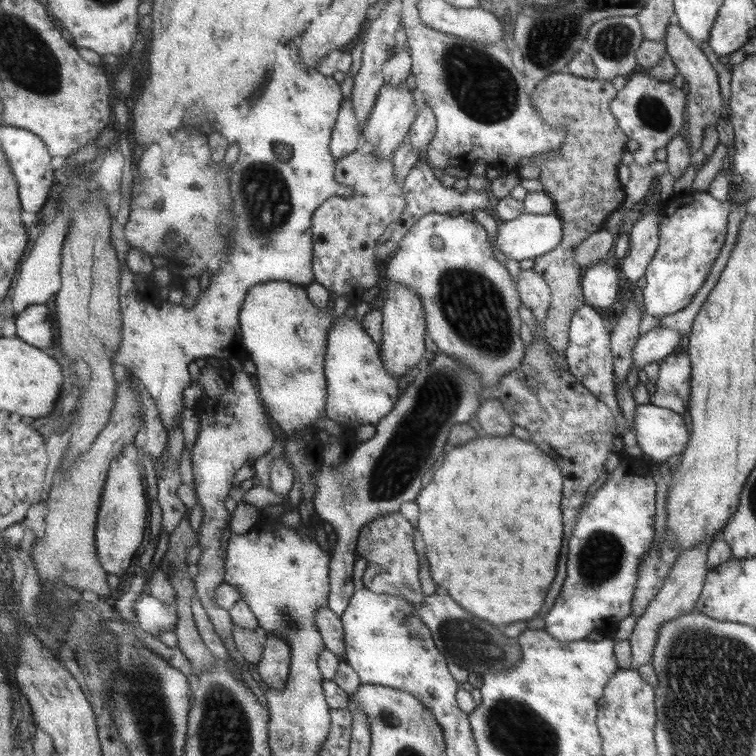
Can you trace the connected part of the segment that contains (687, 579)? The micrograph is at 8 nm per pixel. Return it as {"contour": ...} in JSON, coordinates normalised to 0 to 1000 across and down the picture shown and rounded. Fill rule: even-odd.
{"contour":[[[930,717],[925,720],[922,725],[911,725],[906,730],[898,730],[893,746],[888,749],[880,770],[877,770],[877,778],[869,783],[869,788],[858,796],[856,807],[851,810],[848,817],[843,817],[843,825],[840,825],[840,833],[832,844],[832,854],[837,860],[837,886],[848,878],[856,878],[861,876],[861,862],[864,857],[869,854],[866,847],[869,847],[869,836],[872,836],[872,828],[882,820],[890,820],[890,817],[898,817],[903,812],[911,812],[919,799],[922,799],[922,791],[930,780],[930,772],[933,772],[933,762],[938,757],[935,751],[935,728],[938,728],[940,717]]]}

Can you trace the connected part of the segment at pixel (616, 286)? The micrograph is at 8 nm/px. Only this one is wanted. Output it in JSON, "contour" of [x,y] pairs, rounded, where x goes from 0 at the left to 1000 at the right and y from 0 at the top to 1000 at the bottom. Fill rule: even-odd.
{"contour":[[[800,344],[787,349],[784,354],[776,354],[771,365],[771,386],[776,394],[776,405],[795,410],[811,405],[821,386],[821,362],[824,360],[811,344]]]}

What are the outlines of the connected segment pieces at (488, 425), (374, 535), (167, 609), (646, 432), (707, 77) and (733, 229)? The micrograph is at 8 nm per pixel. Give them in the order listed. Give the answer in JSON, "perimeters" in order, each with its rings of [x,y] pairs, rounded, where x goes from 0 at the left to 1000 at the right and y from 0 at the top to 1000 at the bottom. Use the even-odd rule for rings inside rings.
{"perimeters":[[[[642,526],[631,548],[631,556],[639,566],[639,574],[644,577],[676,577],[681,566],[681,556],[676,553],[676,545],[668,540],[668,534],[660,526],[652,529]]],[[[530,677],[507,683],[480,698],[472,733],[488,741],[488,751],[483,757],[485,778],[501,786],[530,788],[549,799],[557,799],[565,794],[565,786],[560,786],[557,767],[554,767],[557,743],[549,730],[549,704],[552,704],[549,693],[544,693]]],[[[192,786],[181,799],[181,815],[184,815],[184,831],[197,836],[208,844],[213,833],[231,836],[237,825],[237,794],[234,799],[221,799],[218,794],[210,794],[205,788]]],[[[843,534],[837,574],[851,603],[877,614],[885,603],[903,601],[911,585],[901,548],[866,534]]],[[[885,32],[882,42],[880,42],[880,50],[874,56],[880,58],[882,74],[890,79],[890,85],[896,87],[896,95],[906,103],[906,111],[909,111],[909,143],[906,143],[906,151],[909,151],[909,169],[911,169],[911,198],[917,204],[930,190],[933,169],[946,167],[951,159],[964,156],[964,140],[962,140],[962,135],[954,132],[948,93],[940,87],[938,77],[933,77],[933,71],[922,61],[922,56],[901,34]]],[[[967,270],[964,294],[962,294],[959,323],[956,323],[951,339],[948,339],[948,344],[946,344],[946,349],[943,349],[938,365],[933,368],[930,378],[927,378],[927,381],[922,384],[922,389],[917,392],[914,402],[911,402],[906,410],[901,410],[901,413],[893,413],[893,415],[882,415],[882,418],[877,418],[877,421],[872,423],[872,434],[893,437],[893,439],[898,439],[901,444],[909,447],[909,442],[914,439],[914,431],[917,431],[917,423],[919,423],[922,413],[927,410],[927,405],[930,405],[930,399],[935,397],[935,392],[938,392],[938,386],[943,384],[943,378],[948,376],[948,368],[951,368],[951,362],[956,360],[956,354],[959,354],[959,349],[962,349],[962,344],[964,344],[964,339],[967,339],[967,331],[970,331],[972,317],[975,317],[975,310],[978,310],[978,299],[980,299],[980,294],[985,291],[985,286],[988,286],[988,283],[985,283],[985,275],[983,275],[983,272]]]]}

